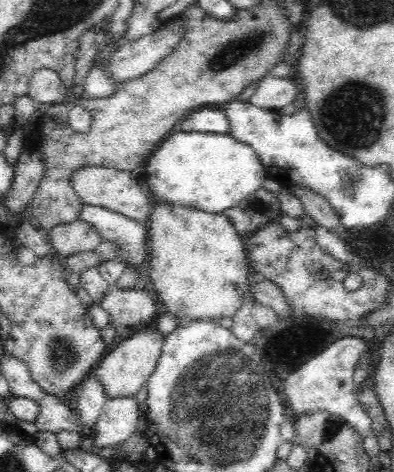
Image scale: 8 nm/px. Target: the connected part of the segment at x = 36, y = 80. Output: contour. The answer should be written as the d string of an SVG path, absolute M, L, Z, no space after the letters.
M40 69L30 79L27 95L36 103L56 103L69 97L70 89L63 85L58 73L52 69Z

